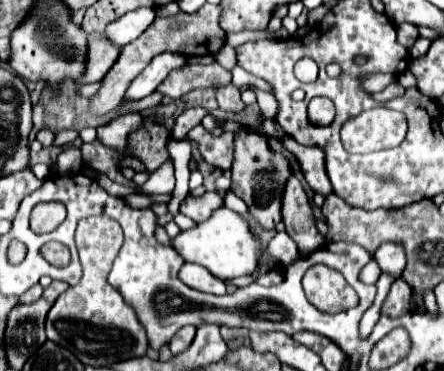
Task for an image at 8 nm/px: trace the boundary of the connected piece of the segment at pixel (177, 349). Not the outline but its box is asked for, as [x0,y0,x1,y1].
[170,325,196,355]

